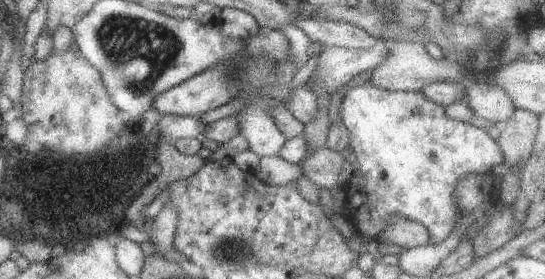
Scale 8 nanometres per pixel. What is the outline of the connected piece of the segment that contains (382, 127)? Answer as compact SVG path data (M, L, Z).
M367 82L349 88L348 91L342 95L339 118L348 130L350 136L349 147L355 152L357 163L353 174L346 179L338 192L343 204L342 212L349 217L349 220L354 222L355 225L353 226L353 229L359 238L362 238L363 235L376 240L377 233L381 232L381 229L385 226L388 218L398 216L420 222L427 228L428 233L430 234L430 244L436 245L437 243L440 243L449 236L449 233L453 230L453 226L455 226L457 222L457 218L459 218L458 207L456 206L456 199L454 198L456 186L461 181L464 182L464 178L468 177L471 173L483 175L488 173L495 165L504 162L503 153L495 140L492 131L465 124L465 122L458 121L457 119L445 118L445 109L446 108L442 107L440 104L427 98L421 91L392 91L376 87L373 83Z

